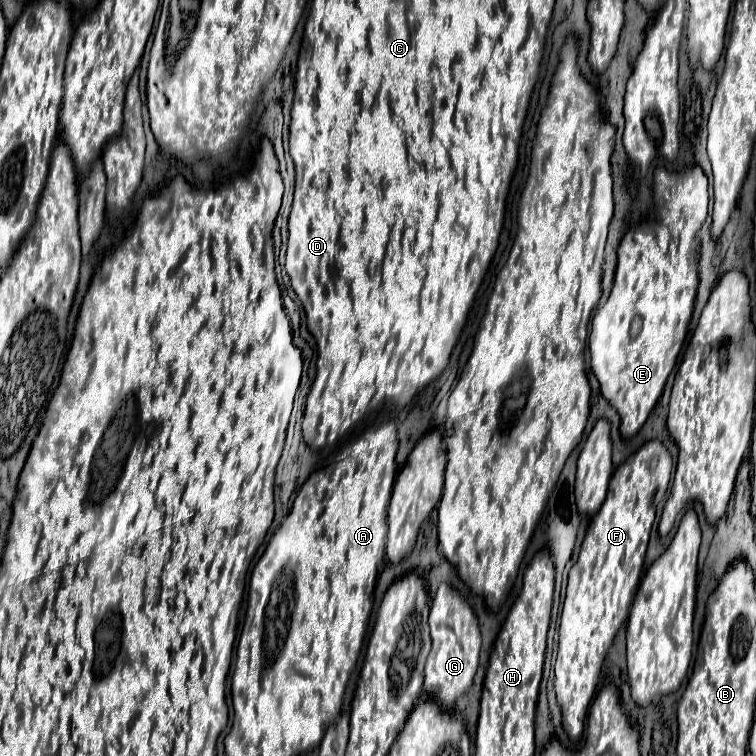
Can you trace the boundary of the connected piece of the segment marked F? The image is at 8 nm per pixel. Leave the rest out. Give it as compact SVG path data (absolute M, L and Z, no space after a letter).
M651 440L647 442L639 452L629 456L613 474L607 498L599 512L593 516L579 558L569 570L569 584L567 584L567 596L561 612L561 626L559 626L558 652L555 660L555 694L557 694L557 704L561 706L563 714L563 728L569 734L571 740L579 740L585 730L585 720L589 712L589 704L595 696L599 676L601 676L601 666L607 656L609 646L613 644L613 638L621 624L629 616L629 608L633 604L641 572L643 572L643 558L649 542L649 532L655 520L655 510L657 504L663 500L669 480L671 480L671 470L673 470L673 460L669 450L659 442Z

